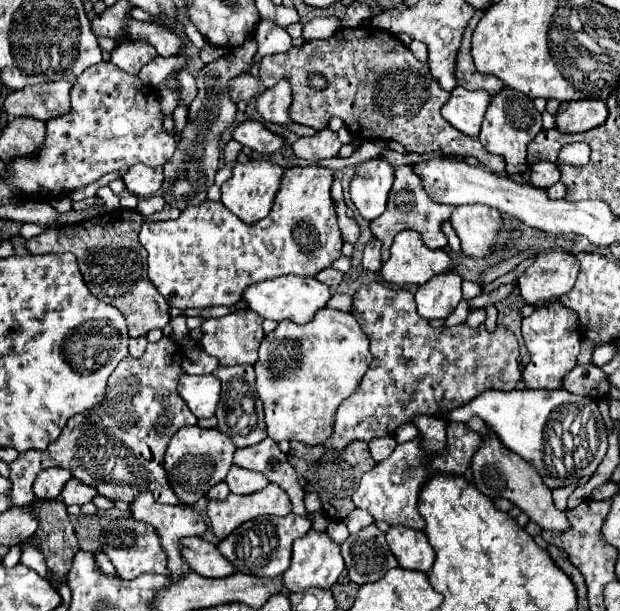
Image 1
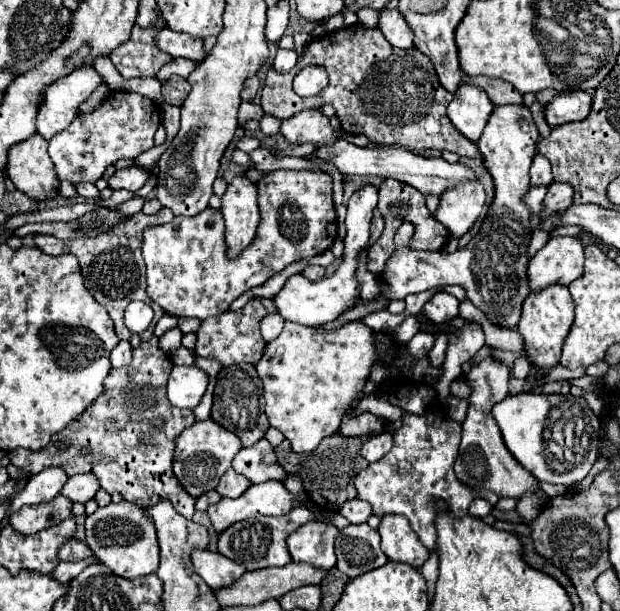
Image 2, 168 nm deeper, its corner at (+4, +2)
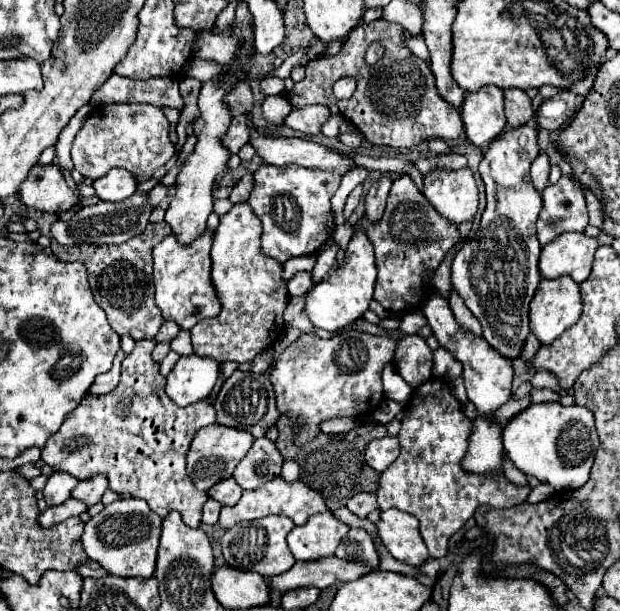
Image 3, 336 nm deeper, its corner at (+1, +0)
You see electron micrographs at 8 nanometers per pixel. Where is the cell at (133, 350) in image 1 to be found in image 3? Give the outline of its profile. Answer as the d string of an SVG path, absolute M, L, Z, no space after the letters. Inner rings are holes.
M118 351L116 357L114 357L114 363L112 363L112 369L98 375L98 381L94 381L94 385L90 387L90 393L92 395L104 395L104 393L110 393L118 381L120 381L120 371L122 371L122 361L124 361L126 353L124 351Z

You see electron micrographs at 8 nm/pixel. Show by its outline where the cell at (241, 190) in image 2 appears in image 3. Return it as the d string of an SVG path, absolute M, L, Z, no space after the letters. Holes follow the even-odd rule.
M236 203L222 215L212 245L212 283L220 295L222 313L216 319L201 320L190 329L192 347L198 355L212 357L218 363L246 363L268 349L282 331L288 291L280 279L282 265L260 251L260 235L262 223L248 203Z

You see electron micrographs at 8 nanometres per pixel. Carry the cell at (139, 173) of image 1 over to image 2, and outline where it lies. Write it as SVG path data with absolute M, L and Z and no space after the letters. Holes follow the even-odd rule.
M125 167L125 169L117 169L107 179L107 183L109 183L109 189L113 189L113 191L127 189L127 191L135 193L135 191L139 191L145 185L147 177L149 177L149 173L139 169L139 167Z

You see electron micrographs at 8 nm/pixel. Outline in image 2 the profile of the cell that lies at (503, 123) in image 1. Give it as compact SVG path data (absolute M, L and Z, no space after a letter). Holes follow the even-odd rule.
M503 105L503 107L495 107L493 115L489 117L489 123L477 143L479 153L483 157L483 165L489 171L489 175L493 177L493 185L495 185L495 197L493 203L489 205L489 211L481 223L479 233L461 249L457 249L455 253L449 253L445 249L441 251L413 251L409 249L409 241L413 235L413 225L411 223L403 223L395 235L395 243L397 243L397 251L395 255L389 259L385 275L381 277L381 293L387 299L405 299L409 293L421 293L427 289L437 289L443 285L461 285L467 293L467 299L485 313L485 317L499 327L505 329L513 329L519 323L521 317L521 305L529 295L529 283L527 283L527 261L529 261L529 241L531 241L531 233L533 233L533 219L531 219L531 211L527 211L527 205L523 203L523 195L531 189L529 183L529 167L533 161L533 155L537 153L537 141L539 141L539 131L537 125L531 117L529 107L525 105Z

